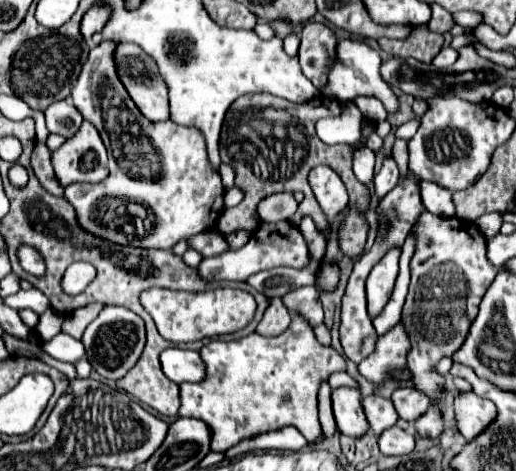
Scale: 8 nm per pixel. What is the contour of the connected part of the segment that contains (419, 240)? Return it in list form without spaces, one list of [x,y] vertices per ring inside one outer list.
[[[423,211],[417,223],[411,227],[411,233],[415,235],[415,253],[411,257],[411,285],[407,301],[429,305],[413,307],[411,313],[403,313],[403,323],[411,337],[411,383],[415,389],[421,389],[421,393],[429,393],[429,401],[433,401],[431,409],[437,409],[447,419],[451,413],[453,397],[445,393],[447,381],[435,371],[435,367],[441,357],[453,355],[463,345],[469,325],[477,315],[479,301],[485,295],[485,289],[493,283],[493,277],[499,269],[487,263],[485,237],[471,221],[461,221],[457,217],[439,217]]]

